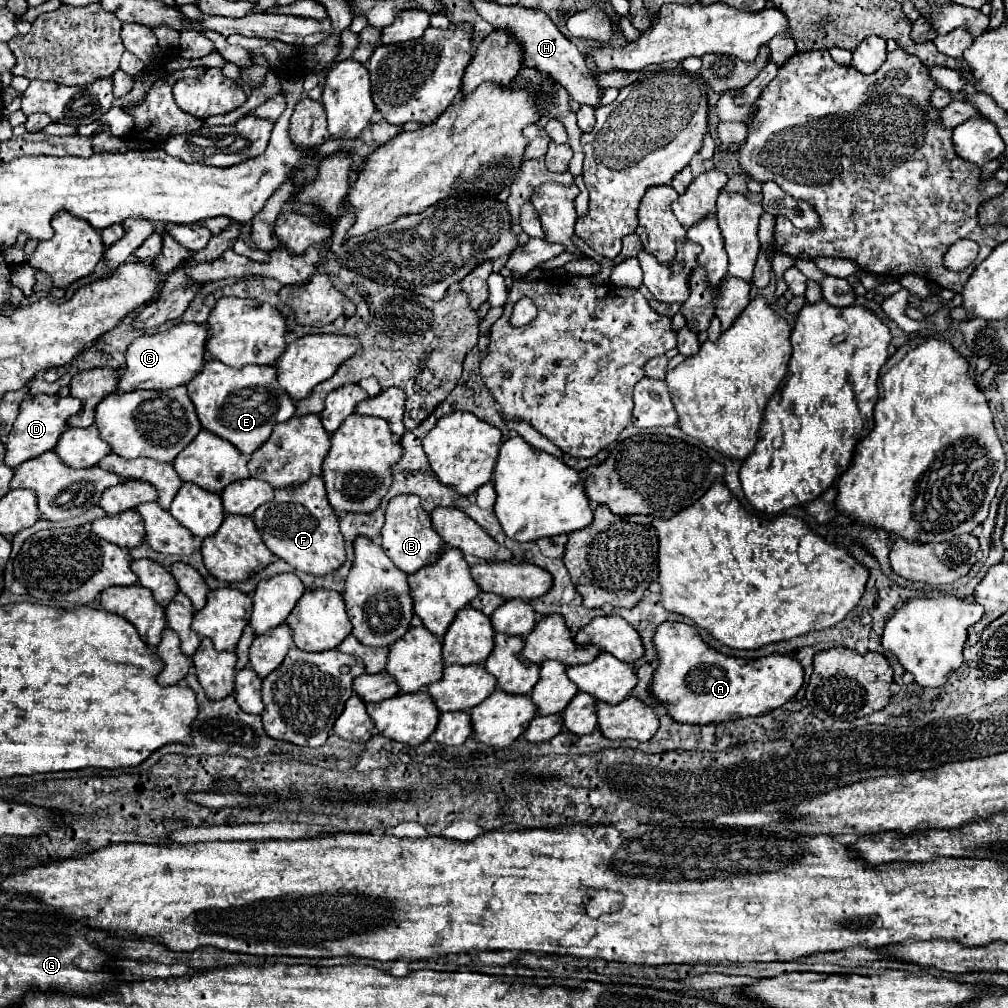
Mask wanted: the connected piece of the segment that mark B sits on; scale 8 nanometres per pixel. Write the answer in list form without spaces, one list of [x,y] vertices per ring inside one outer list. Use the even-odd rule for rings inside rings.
[[[397,495],[389,501],[385,513],[385,525],[381,529],[381,547],[385,555],[407,575],[417,573],[423,565],[431,565],[445,549],[443,537],[433,529],[429,513],[421,507],[421,499],[415,495]]]

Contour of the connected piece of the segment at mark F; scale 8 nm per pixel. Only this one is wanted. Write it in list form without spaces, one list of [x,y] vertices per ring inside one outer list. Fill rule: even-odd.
[[[311,475],[309,481],[299,487],[275,489],[273,501],[261,505],[253,517],[269,551],[285,559],[293,569],[311,575],[327,575],[345,563],[343,535],[339,531],[337,515],[327,501],[321,475]]]

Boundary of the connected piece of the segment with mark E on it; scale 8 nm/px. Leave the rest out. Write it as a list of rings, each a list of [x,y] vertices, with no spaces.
[[[211,359],[205,363],[203,371],[191,379],[187,389],[203,429],[217,433],[221,439],[227,439],[247,455],[265,445],[273,427],[291,419],[295,413],[293,399],[277,381],[275,365],[247,365],[243,369],[233,369],[217,359]]]

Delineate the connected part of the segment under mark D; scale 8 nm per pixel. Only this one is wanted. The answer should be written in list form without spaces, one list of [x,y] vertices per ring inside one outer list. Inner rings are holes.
[[[35,395],[29,397],[21,403],[19,407],[19,415],[15,419],[15,425],[9,433],[9,441],[7,441],[7,453],[5,453],[5,461],[9,467],[17,467],[29,459],[39,457],[45,451],[55,449],[55,443],[59,441],[61,433],[67,429],[67,419],[71,415],[75,415],[81,409],[81,401],[67,395],[67,397],[59,397],[59,395]]]

